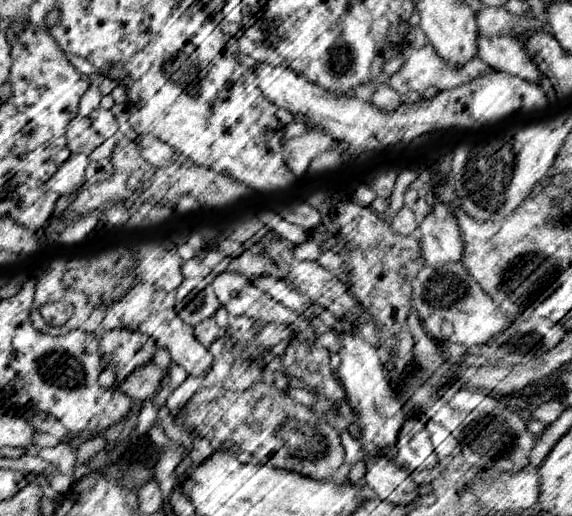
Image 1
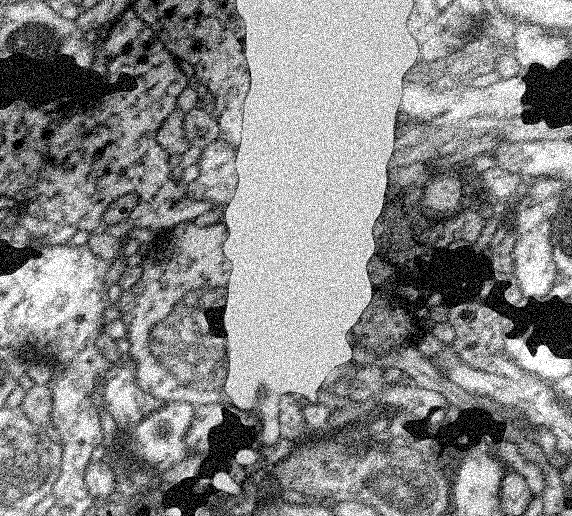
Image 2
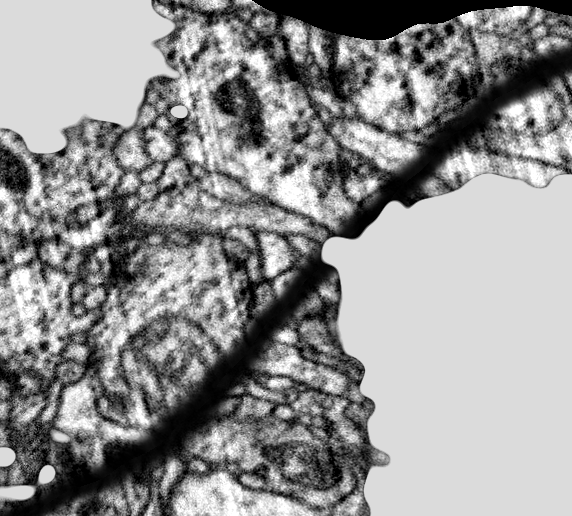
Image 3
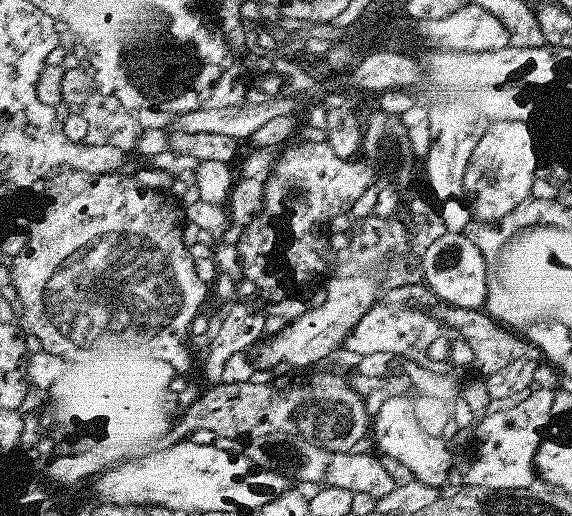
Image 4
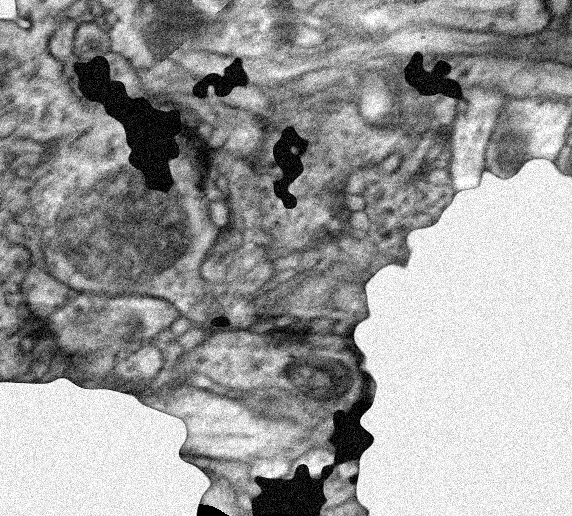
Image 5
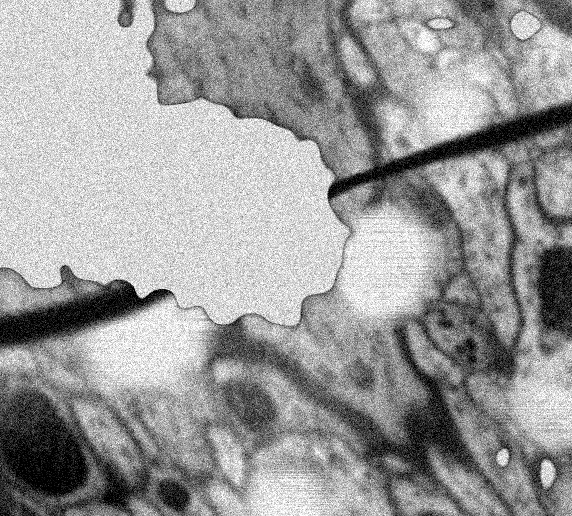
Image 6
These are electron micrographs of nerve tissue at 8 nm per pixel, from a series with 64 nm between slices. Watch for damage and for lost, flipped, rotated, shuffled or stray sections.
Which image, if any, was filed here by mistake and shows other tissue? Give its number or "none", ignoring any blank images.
6

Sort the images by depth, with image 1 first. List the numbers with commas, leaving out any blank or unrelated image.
1, 3, 2, 5, 4

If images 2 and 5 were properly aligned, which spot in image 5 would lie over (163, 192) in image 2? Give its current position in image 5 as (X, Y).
(56, 105)

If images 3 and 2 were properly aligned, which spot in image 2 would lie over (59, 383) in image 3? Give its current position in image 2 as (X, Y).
(103, 362)

